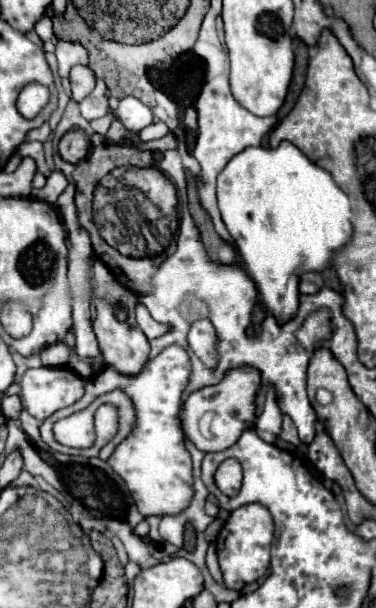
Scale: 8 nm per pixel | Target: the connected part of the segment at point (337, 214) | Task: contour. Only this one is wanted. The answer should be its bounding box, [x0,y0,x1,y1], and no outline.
[216,140,352,322]

